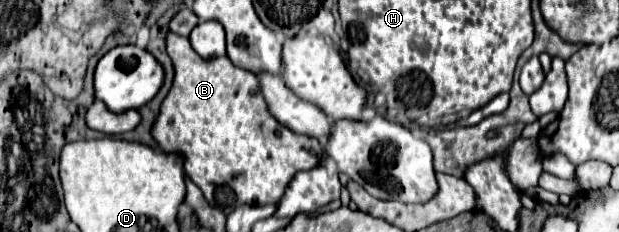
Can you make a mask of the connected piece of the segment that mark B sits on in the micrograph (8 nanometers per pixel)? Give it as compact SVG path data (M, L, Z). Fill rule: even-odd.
M167 33L165 49L171 57L175 77L167 97L159 107L159 115L151 127L151 135L161 151L177 155L181 153L185 173L199 185L209 205L229 215L237 205L267 205L279 201L295 173L319 165L319 141L293 133L291 129L285 129L283 125L273 121L271 113L265 109L265 101L261 101L257 79L251 71L235 67L229 57L203 59L191 49L187 37L175 33Z

